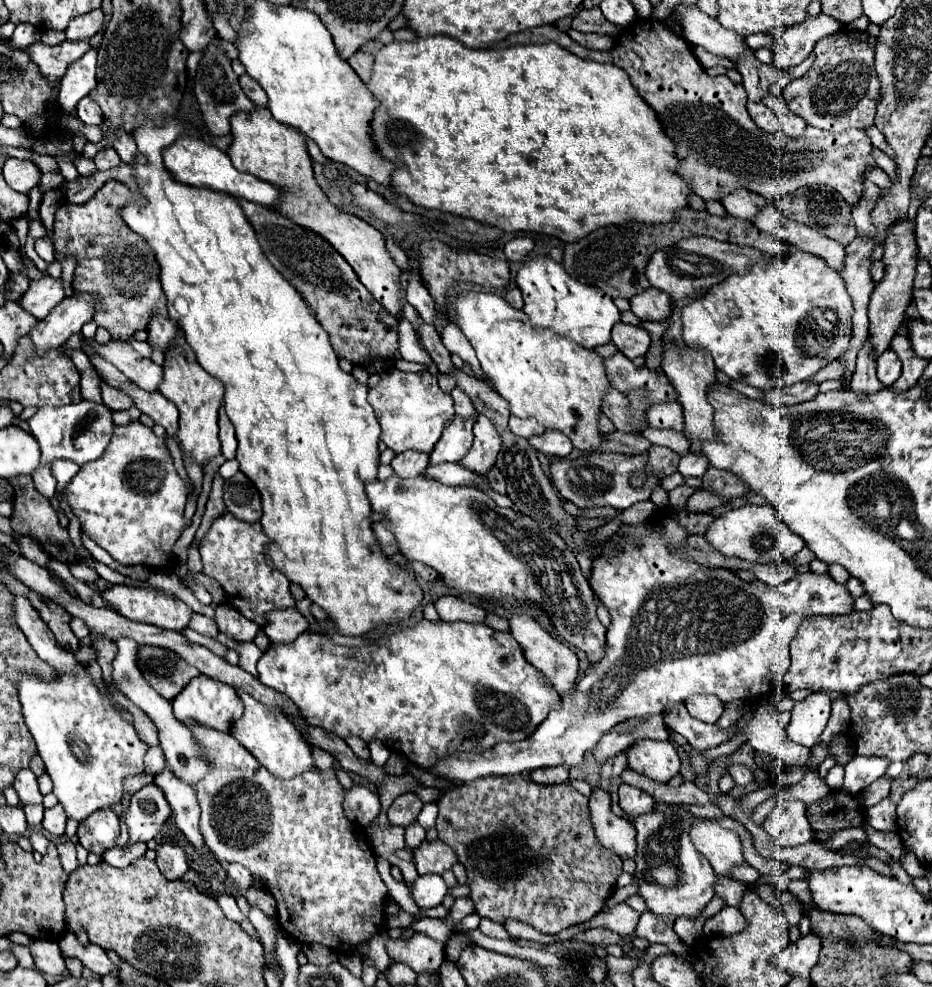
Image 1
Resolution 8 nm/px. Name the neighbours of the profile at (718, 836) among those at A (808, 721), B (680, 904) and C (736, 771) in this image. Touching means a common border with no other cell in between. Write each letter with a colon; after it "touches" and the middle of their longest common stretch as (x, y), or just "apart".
A: apart
B: touches (701, 852)
C: apart

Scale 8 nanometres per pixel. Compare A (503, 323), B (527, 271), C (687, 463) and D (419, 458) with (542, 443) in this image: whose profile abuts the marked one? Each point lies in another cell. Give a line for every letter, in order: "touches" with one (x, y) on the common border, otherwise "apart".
A: touches (564, 434)
B: apart
C: apart
D: apart

